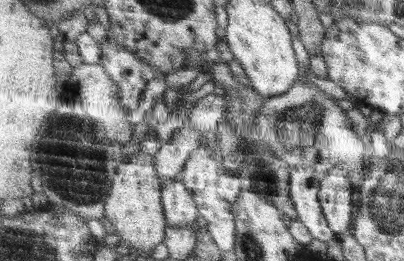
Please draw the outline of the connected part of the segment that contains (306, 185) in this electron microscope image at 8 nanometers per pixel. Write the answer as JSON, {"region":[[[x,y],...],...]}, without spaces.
{"region":[[[299,166],[291,171],[291,195],[300,220],[315,238],[326,244],[338,238],[324,212],[320,191],[323,181],[317,177],[316,167]]]}

